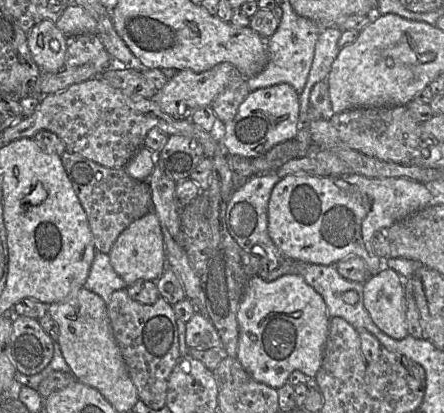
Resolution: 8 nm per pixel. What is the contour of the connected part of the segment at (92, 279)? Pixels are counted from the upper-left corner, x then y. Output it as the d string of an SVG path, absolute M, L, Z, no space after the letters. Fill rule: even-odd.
M96 251L84 288L98 294L108 305L114 291L126 289L127 284L110 263L109 254Z

